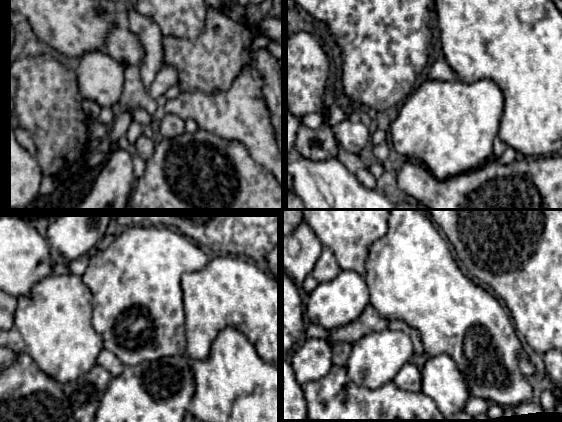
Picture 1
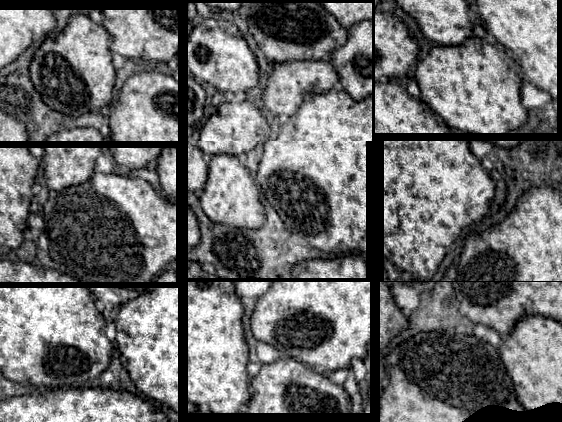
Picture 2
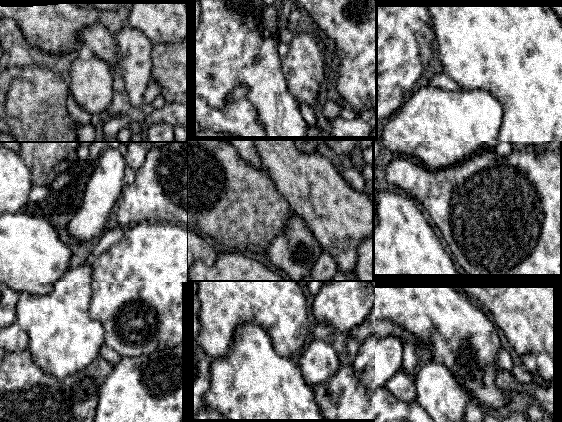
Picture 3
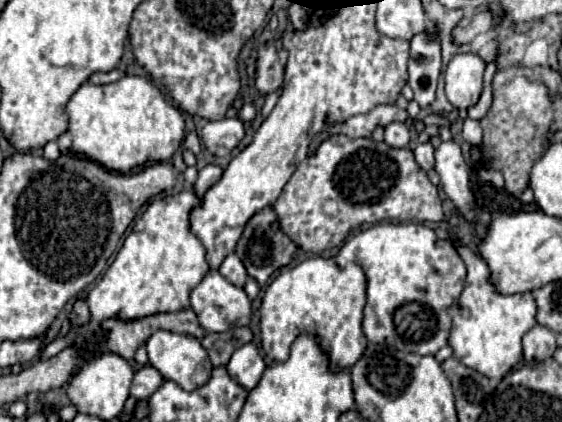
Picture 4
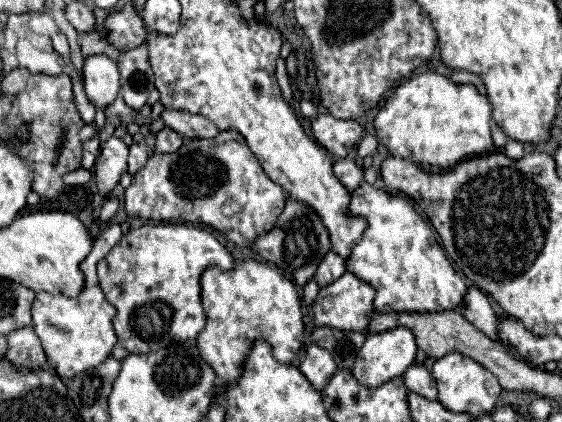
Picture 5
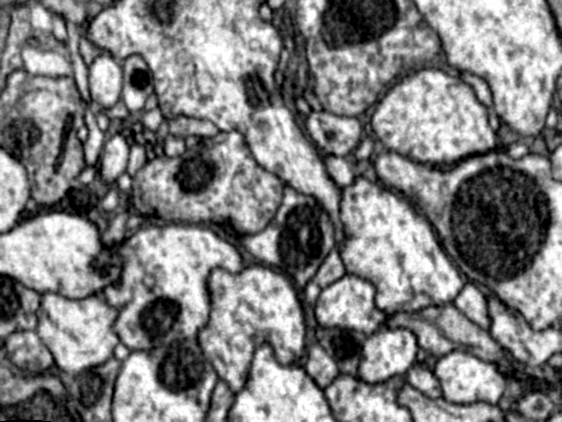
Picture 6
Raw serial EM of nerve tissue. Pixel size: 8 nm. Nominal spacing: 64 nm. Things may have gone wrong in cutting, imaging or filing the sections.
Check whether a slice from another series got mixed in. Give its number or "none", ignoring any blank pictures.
2

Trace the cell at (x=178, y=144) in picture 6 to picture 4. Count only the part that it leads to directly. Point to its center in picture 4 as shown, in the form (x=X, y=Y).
(x=396, y=136)

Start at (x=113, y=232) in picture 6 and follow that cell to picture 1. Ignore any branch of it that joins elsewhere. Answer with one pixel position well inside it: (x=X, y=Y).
(x=57, y=321)

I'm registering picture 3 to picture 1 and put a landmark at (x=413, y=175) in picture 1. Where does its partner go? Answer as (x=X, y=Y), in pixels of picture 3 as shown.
(x=404, y=172)

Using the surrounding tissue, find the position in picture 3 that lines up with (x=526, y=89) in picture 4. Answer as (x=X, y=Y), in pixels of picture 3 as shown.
(x=33, y=92)

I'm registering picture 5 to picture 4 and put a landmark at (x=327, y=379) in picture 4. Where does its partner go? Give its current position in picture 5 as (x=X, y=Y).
(x=234, y=379)

